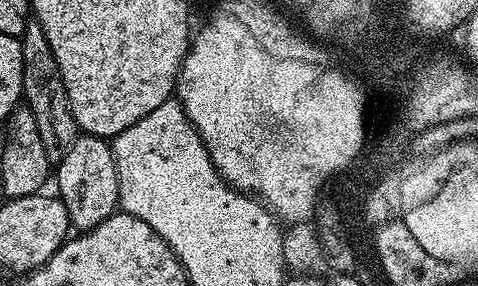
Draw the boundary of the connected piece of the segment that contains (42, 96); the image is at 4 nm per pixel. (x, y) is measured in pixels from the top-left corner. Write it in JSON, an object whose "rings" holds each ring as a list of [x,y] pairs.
{"rings":[[[31,19],[20,40],[24,63],[22,96],[35,117],[36,131],[43,140],[50,164],[56,165],[77,140],[79,128],[71,113],[70,99],[67,97],[66,86],[63,85],[62,74],[59,73],[58,62],[55,61],[42,26]]]}

